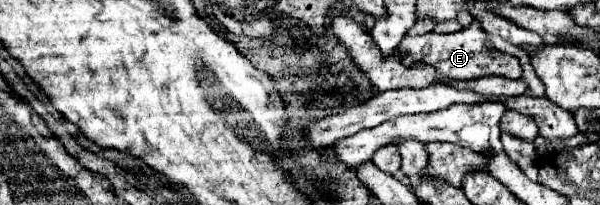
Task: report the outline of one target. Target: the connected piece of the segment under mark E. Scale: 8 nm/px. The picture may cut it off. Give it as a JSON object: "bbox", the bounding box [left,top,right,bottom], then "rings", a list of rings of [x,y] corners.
{"bbox":[399,20,522,82],"rings":[[[473,20],[469,28],[455,34],[431,32],[415,38],[405,38],[399,44],[399,56],[403,56],[403,66],[413,66],[413,64],[435,66],[435,70],[439,70],[439,82],[471,80],[471,78],[483,78],[483,76],[503,76],[503,78],[517,80],[522,75],[519,60],[511,54],[499,52],[493,46],[489,46],[489,40],[485,38],[485,32],[477,20]]]}

